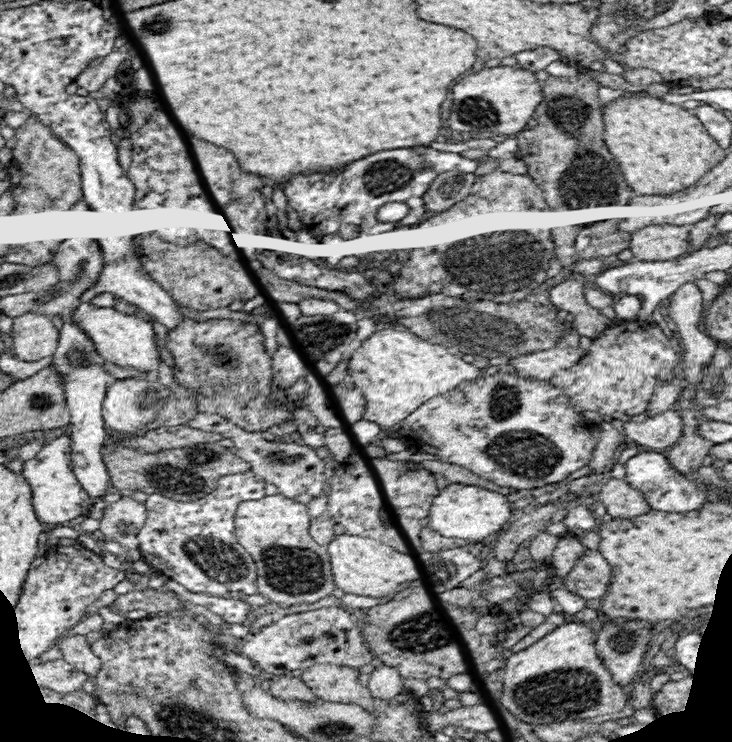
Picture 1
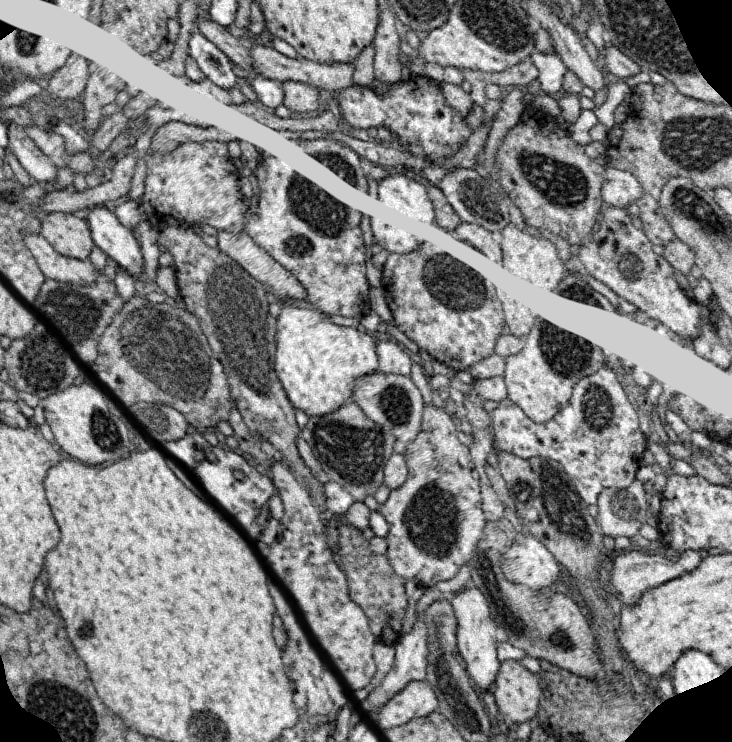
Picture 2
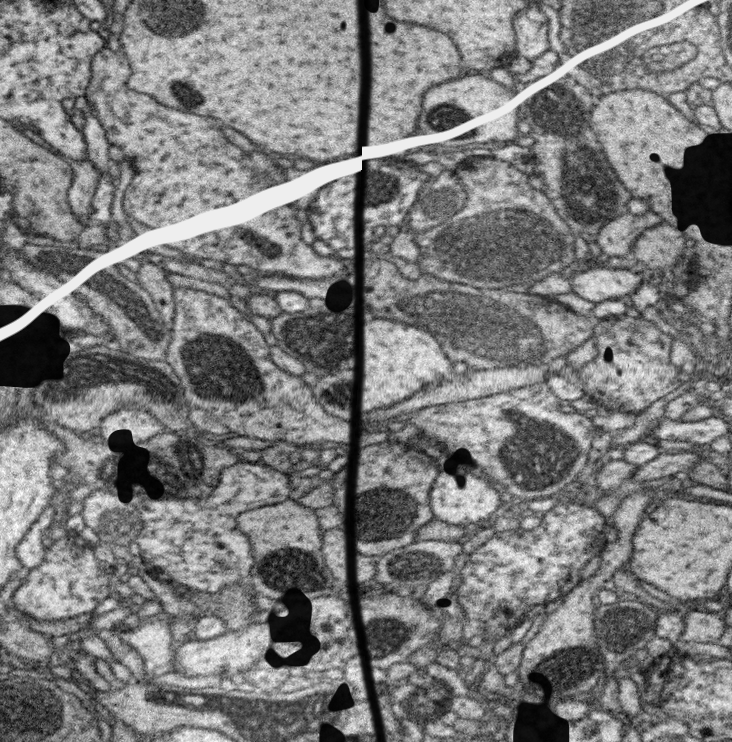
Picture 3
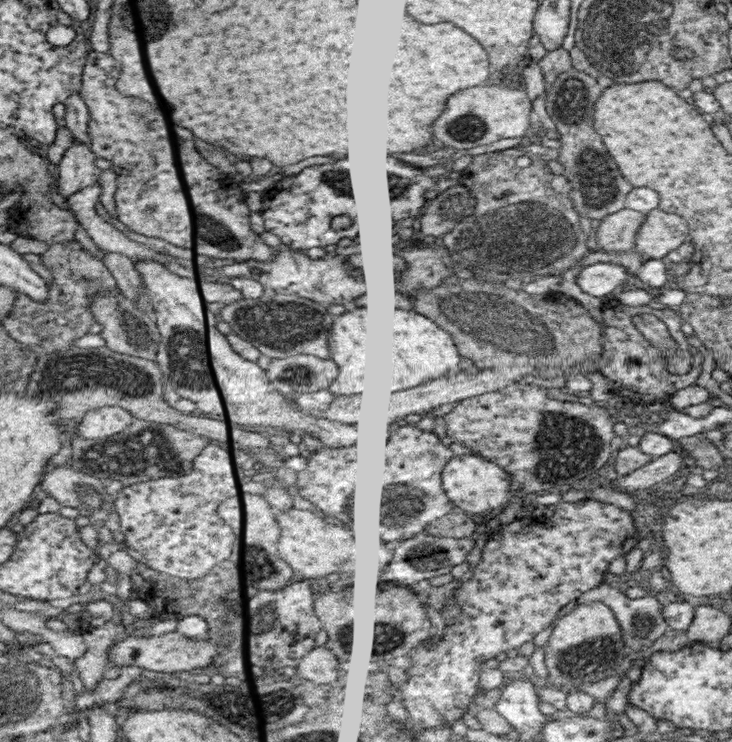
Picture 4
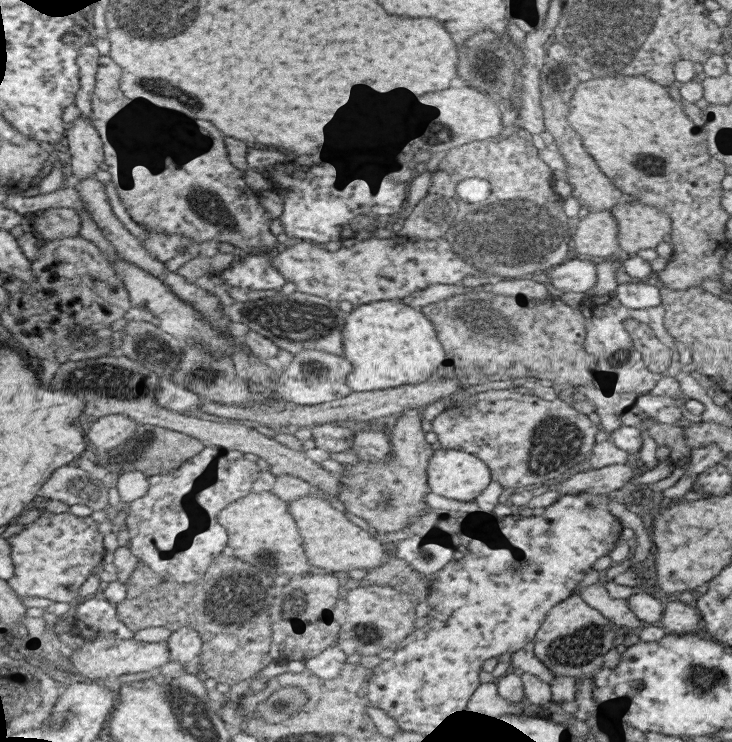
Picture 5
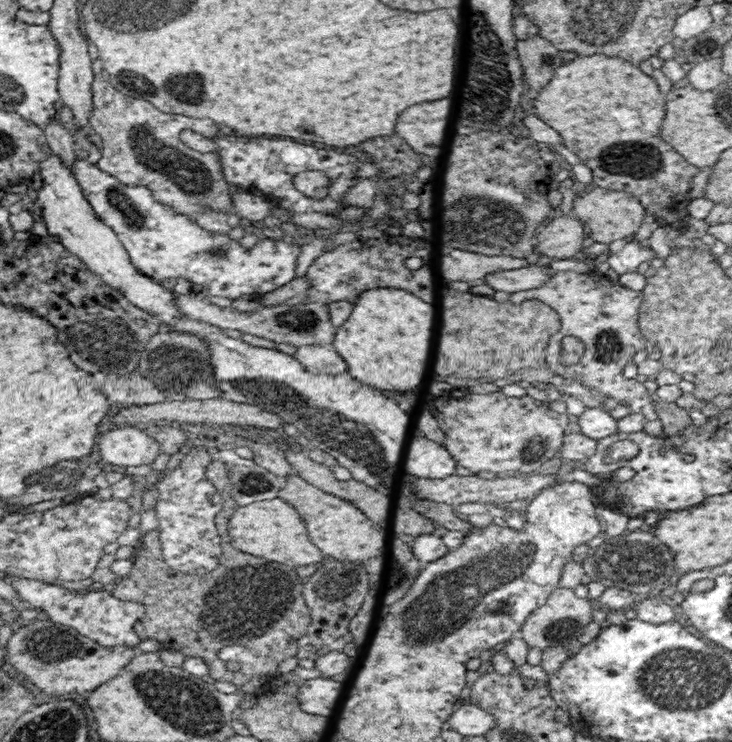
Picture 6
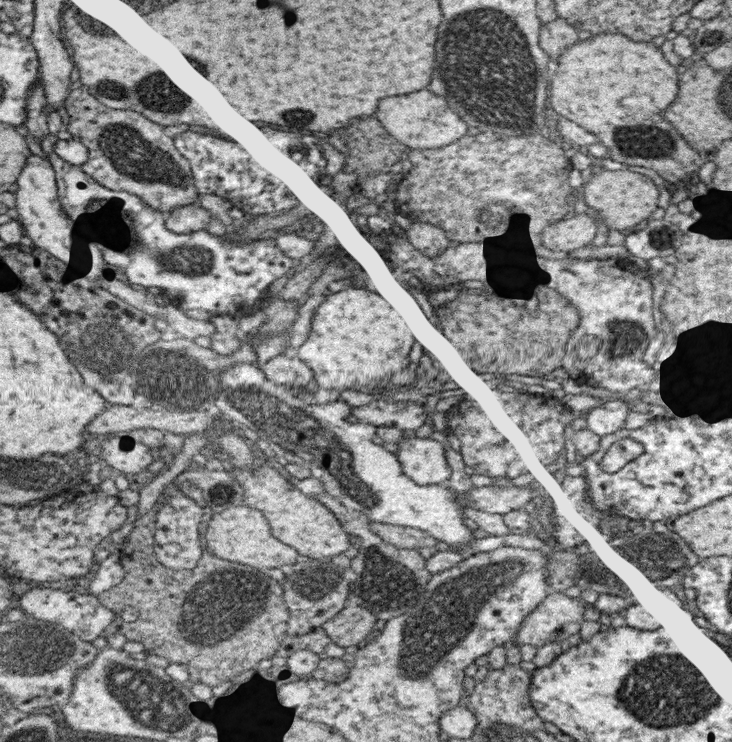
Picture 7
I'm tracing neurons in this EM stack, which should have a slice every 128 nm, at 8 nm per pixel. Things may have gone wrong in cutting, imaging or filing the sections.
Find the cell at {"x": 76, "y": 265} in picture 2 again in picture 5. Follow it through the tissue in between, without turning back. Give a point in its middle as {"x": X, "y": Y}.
{"x": 597, "y": 235}

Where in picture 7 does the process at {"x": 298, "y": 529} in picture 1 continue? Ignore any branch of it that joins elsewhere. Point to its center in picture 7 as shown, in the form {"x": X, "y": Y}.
{"x": 240, "y": 535}

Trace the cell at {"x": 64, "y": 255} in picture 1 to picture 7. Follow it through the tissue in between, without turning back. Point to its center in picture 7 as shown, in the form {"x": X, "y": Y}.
{"x": 54, "y": 64}

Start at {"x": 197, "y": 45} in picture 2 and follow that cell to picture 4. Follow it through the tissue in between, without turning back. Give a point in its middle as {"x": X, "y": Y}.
{"x": 678, "y": 425}

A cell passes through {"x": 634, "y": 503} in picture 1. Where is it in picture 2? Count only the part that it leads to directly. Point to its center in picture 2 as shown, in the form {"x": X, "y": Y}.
{"x": 300, "y": 97}

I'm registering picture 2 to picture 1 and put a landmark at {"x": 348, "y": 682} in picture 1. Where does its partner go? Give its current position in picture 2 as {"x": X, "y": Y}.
{"x": 636, "y": 202}

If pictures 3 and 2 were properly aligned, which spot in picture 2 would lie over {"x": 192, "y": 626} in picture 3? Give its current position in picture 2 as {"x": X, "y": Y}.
{"x": 663, "y": 395}

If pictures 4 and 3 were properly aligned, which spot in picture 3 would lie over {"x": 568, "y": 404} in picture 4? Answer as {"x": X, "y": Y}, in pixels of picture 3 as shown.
{"x": 550, "y": 411}

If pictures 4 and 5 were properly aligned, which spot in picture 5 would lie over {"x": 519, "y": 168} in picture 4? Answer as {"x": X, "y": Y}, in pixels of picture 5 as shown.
{"x": 506, "y": 167}

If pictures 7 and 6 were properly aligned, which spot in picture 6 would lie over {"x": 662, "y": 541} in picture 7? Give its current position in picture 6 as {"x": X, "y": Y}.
{"x": 649, "y": 543}

